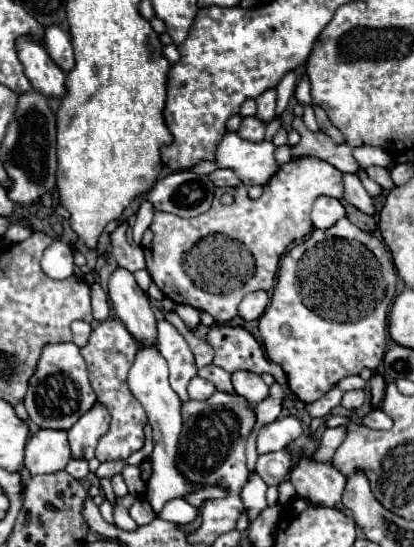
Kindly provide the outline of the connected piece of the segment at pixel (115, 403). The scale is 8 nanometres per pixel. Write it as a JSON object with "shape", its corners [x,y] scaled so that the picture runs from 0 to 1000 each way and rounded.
{"shape":[[[258,583],[225,601],[210,631],[196,634],[196,649],[210,664],[215,697],[234,722],[234,733],[249,737],[268,751],[268,781],[239,803],[229,835],[239,843],[302,839],[321,824],[345,817],[345,781],[355,773],[355,759],[341,748],[341,737],[321,726],[321,718],[312,715],[312,704],[307,704],[307,682],[331,649],[331,623],[316,616],[316,609],[297,598],[292,587]]]}

